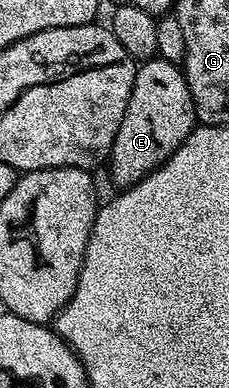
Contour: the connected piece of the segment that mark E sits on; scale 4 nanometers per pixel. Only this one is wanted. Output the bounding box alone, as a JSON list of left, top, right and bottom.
[110,59,198,189]

